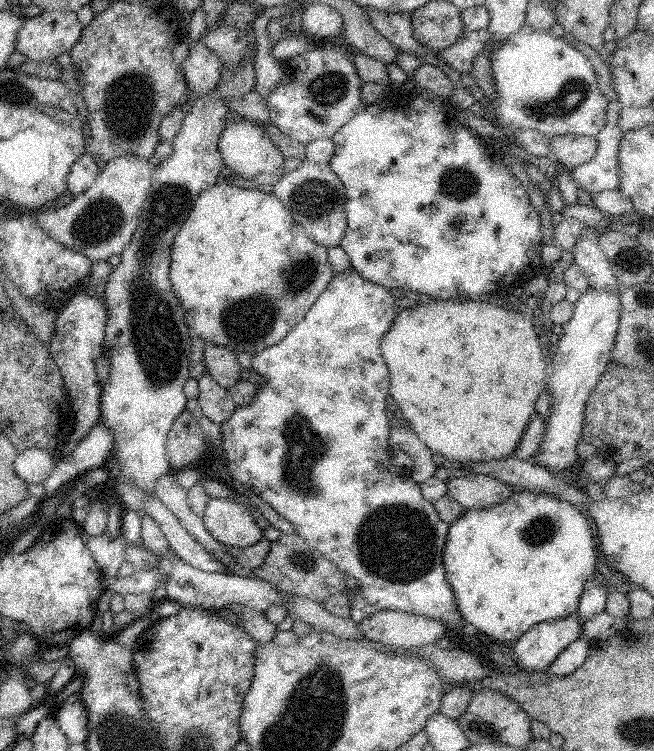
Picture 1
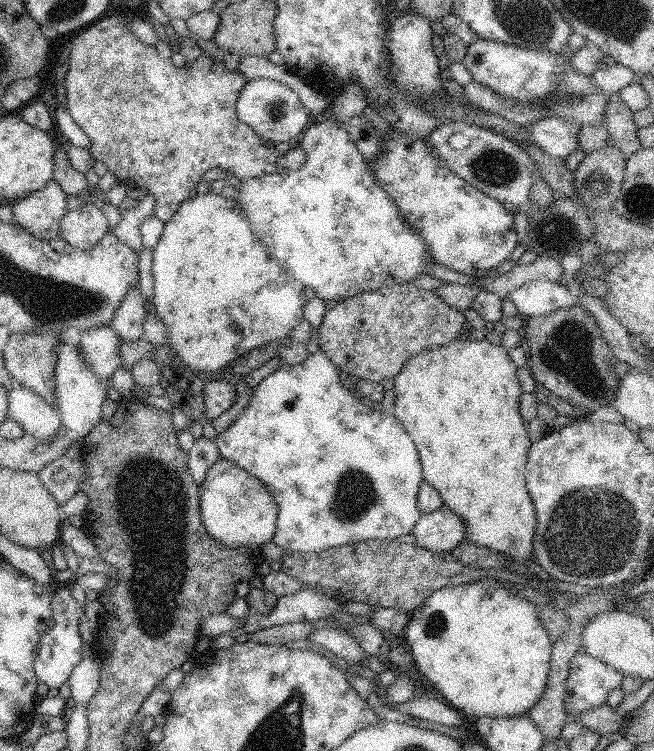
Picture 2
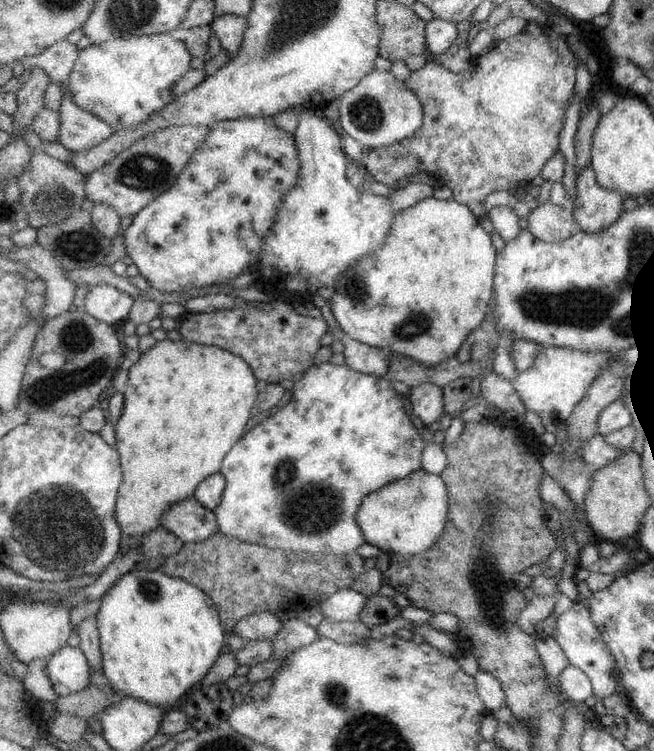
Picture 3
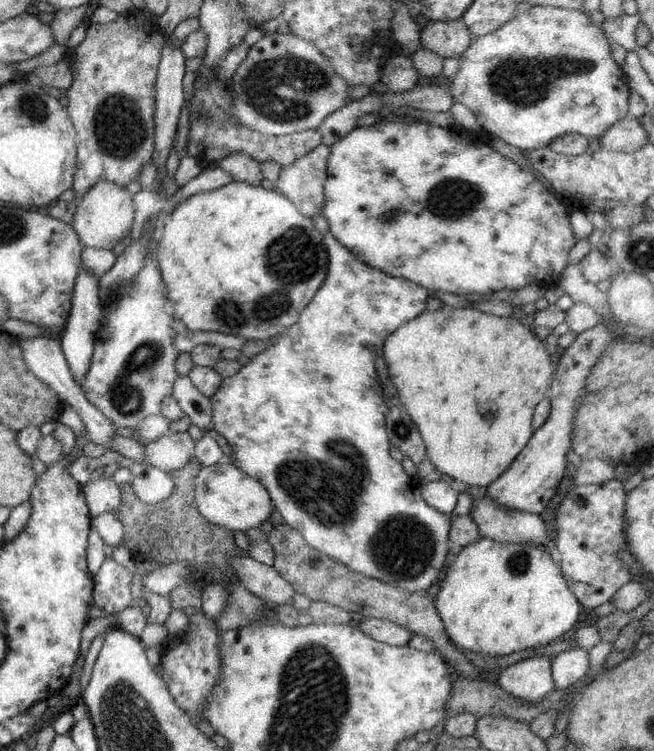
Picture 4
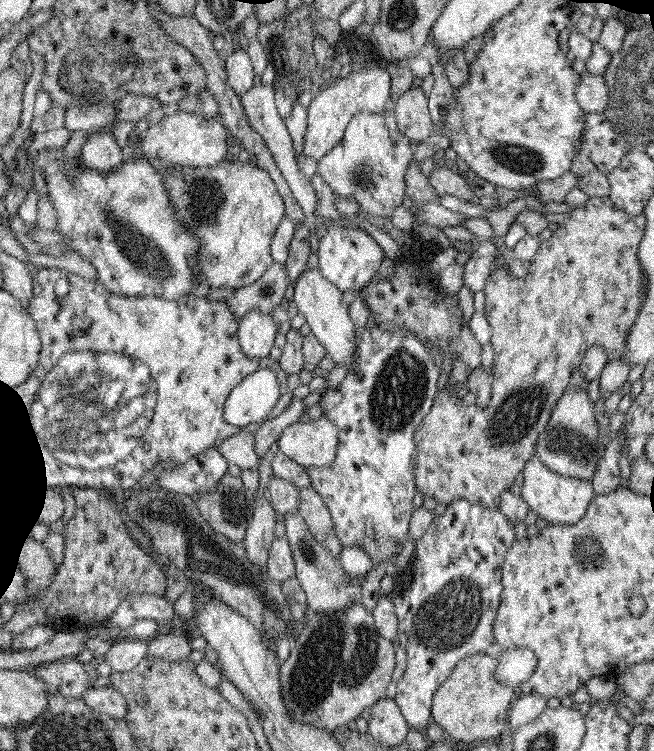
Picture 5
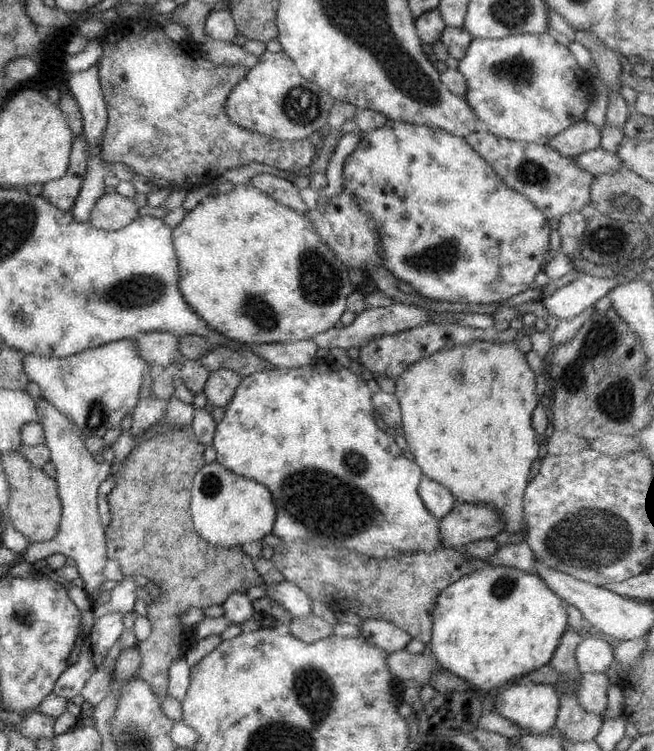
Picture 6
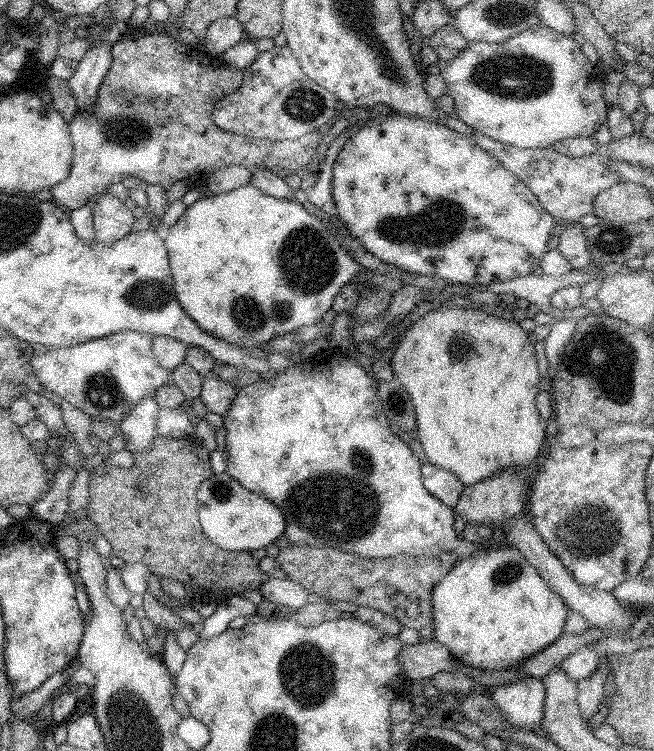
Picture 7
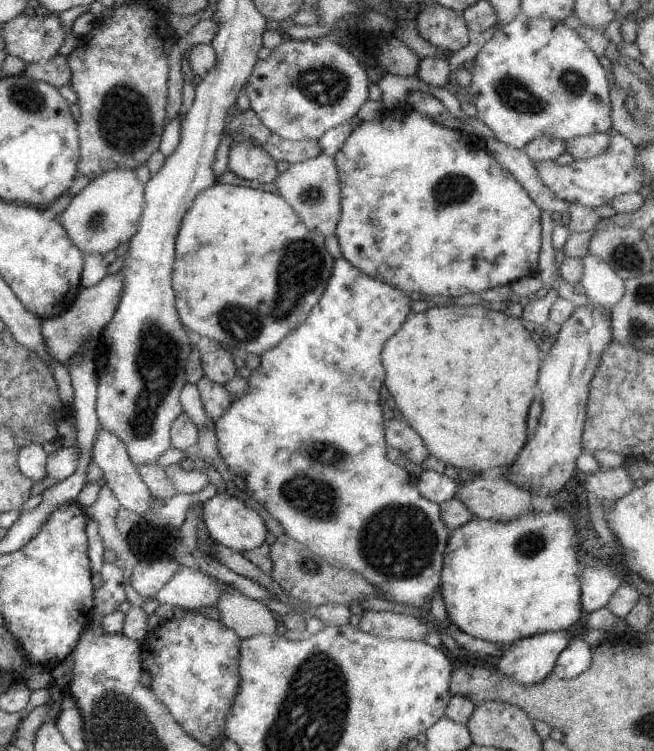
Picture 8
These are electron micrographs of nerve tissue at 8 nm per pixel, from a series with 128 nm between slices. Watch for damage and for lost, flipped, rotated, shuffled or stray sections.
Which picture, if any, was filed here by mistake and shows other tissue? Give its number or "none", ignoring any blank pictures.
5

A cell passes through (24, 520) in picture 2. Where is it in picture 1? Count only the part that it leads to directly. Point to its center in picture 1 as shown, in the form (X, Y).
(3, 490)

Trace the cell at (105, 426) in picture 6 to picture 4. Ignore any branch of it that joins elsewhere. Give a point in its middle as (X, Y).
(131, 373)

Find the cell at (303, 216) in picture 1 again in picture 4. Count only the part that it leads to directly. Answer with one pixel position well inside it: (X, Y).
(302, 183)

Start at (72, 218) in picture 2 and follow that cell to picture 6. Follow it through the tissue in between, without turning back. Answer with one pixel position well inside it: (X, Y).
(112, 212)

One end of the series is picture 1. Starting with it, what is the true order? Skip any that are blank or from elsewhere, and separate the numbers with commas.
1, 8, 4, 7, 6, 3, 2

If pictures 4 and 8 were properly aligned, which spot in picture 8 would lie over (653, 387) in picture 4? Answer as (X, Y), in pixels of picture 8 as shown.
(645, 378)

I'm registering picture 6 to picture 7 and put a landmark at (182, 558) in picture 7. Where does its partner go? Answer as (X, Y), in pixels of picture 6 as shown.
(180, 563)

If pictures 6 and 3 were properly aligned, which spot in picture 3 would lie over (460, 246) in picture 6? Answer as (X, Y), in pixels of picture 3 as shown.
(204, 240)

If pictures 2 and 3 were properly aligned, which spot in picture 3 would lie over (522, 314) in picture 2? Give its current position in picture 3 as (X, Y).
(130, 319)

